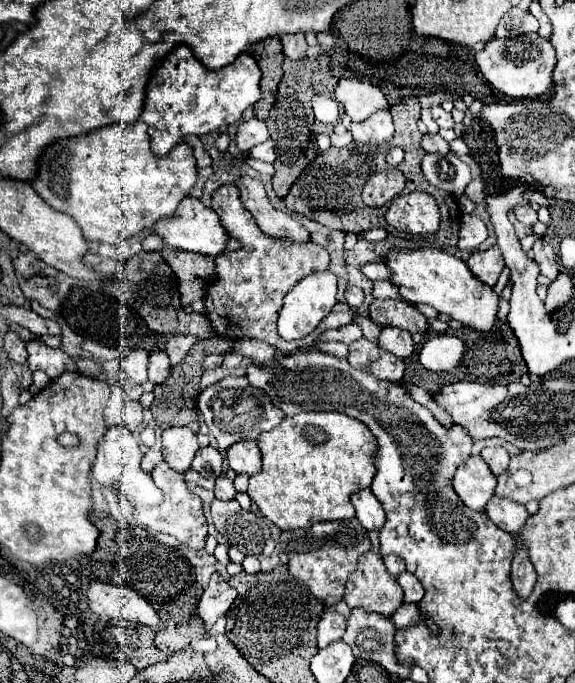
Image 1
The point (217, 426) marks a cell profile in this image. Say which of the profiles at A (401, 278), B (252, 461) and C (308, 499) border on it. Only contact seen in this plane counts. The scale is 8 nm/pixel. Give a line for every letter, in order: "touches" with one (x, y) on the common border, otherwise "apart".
A: apart
B: touches (241, 441)
C: touches (270, 429)

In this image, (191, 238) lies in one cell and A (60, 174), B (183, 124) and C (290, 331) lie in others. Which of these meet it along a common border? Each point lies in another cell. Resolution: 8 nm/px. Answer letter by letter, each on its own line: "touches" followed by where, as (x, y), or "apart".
A: touches (169, 215)
B: apart
C: apart

